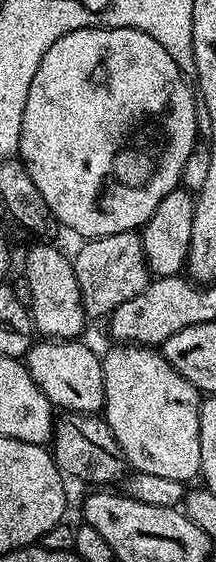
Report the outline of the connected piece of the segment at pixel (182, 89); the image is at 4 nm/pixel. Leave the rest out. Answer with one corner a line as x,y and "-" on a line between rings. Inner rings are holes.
80,29
63,35
47,50
35,79
31,79
31,91
27,91
19,157
47,199
58,226
66,225
81,239
92,239
131,233
147,224
163,195
182,184
184,164
199,145
199,101
189,85
175,59
143,31

